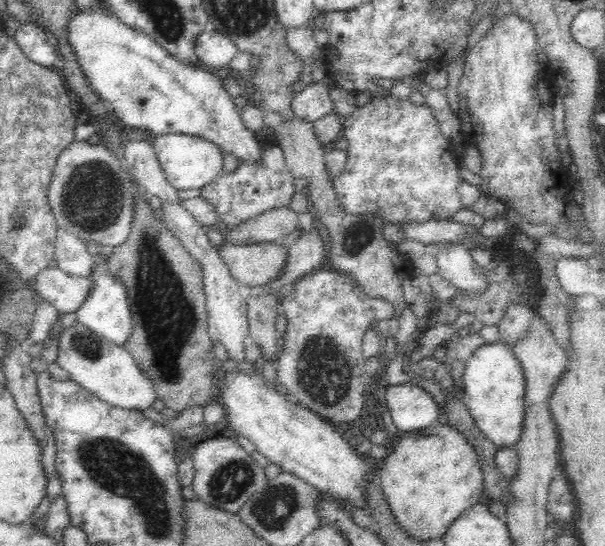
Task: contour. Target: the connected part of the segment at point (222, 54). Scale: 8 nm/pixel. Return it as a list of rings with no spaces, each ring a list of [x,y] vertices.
[[[212,24],[196,37],[194,48],[201,59],[201,66],[211,67],[227,66],[239,50],[228,35],[219,33]]]

